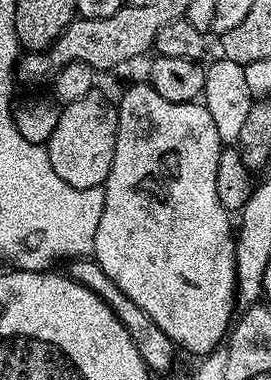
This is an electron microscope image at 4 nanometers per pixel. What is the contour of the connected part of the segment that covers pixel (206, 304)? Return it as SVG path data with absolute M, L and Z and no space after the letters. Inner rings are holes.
M147 81L133 84L120 99L117 99L117 110L119 112L117 145L115 146L115 152L113 153L113 165L109 169L109 177L104 186L104 212L101 213L101 221L97 221L97 233L93 237L93 258L95 262L101 265L101 269L105 269L105 273L109 273L109 281L113 281L113 285L117 285L117 289L121 289L121 293L125 293L125 297L129 297L129 301L134 301L140 309L145 309L145 313L149 313L149 317L155 322L157 329L161 329L161 333L165 333L165 337L169 337L176 348L183 350L184 347L185 350L192 351L192 353L195 354L195 357L206 357L228 338L229 332L233 327L233 320L237 315L237 300L235 298L235 235L233 234L233 219L229 212L222 207L221 201L219 201L217 197L218 157L221 150L221 142L218 137L217 127L213 123L213 118L209 115L209 109L207 109L202 102L178 103L177 101L165 101L165 97L161 97L161 93L157 93L157 89L153 89L150 82Z

